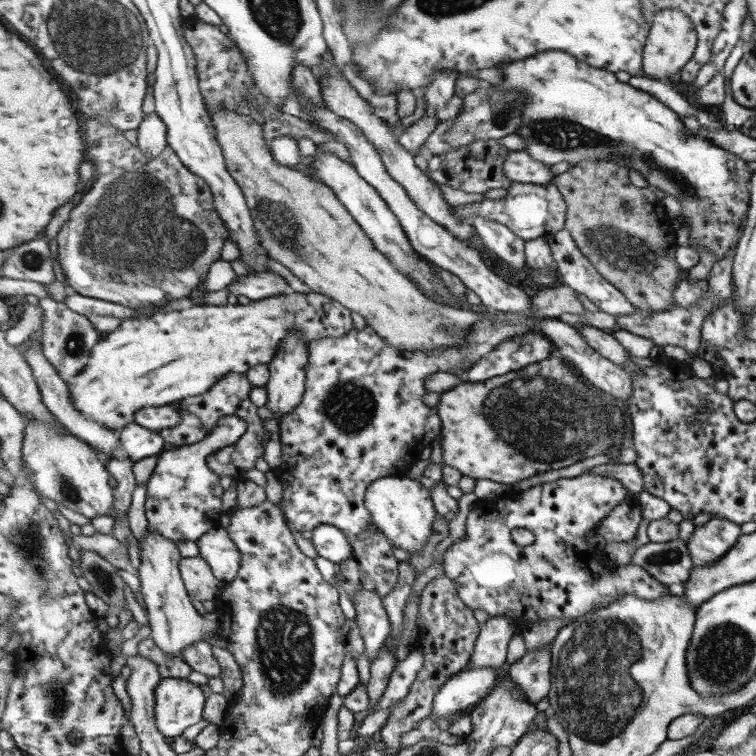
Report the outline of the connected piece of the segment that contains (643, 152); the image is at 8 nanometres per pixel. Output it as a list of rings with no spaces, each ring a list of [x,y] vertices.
[[[545,50],[527,58],[524,63],[499,64],[501,67],[503,77],[500,84],[505,85],[505,89],[519,89],[526,94],[523,96],[527,103],[523,112],[523,126],[515,133],[527,139],[525,151],[536,160],[547,165],[563,161],[574,165],[583,160],[615,161],[629,169],[633,168],[641,173],[652,188],[661,189],[665,196],[670,194],[679,200],[680,219],[684,219],[689,228],[691,246],[696,243],[698,247],[712,251],[717,260],[725,257],[727,249],[738,246],[739,229],[744,226],[750,204],[751,171],[747,168],[747,162],[720,150],[707,138],[691,134],[679,113],[656,96],[635,88],[630,82],[620,82],[615,72],[591,66],[567,51]]]

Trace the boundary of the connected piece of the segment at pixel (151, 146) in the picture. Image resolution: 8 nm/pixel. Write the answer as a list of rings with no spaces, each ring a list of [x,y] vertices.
[[[148,113],[138,128],[138,145],[151,156],[158,158],[168,147],[167,123],[157,114]]]

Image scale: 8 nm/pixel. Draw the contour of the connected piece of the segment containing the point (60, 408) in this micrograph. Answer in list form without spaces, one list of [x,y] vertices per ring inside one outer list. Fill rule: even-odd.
[[[41,331],[33,332],[23,343],[25,343],[26,348],[25,359],[34,373],[34,378],[36,379],[37,385],[40,387],[43,403],[47,406],[47,409],[51,410],[50,412],[55,418],[72,434],[75,434],[81,439],[85,439],[92,447],[99,449],[106,455],[110,455],[112,458],[129,457],[124,453],[122,442],[119,438],[119,432],[106,428],[93,418],[88,418],[81,410],[77,409],[77,406],[74,406],[70,386],[68,386],[66,381],[59,375],[55,366],[44,356],[44,344],[39,344],[39,335],[41,334]]]

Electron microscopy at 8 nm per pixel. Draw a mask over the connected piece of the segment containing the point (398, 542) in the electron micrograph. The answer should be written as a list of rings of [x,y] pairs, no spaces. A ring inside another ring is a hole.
[[[387,476],[372,482],[366,495],[366,507],[371,511],[376,526],[387,534],[387,538],[401,550],[417,554],[433,536],[433,524],[439,517],[433,495],[417,479]]]

